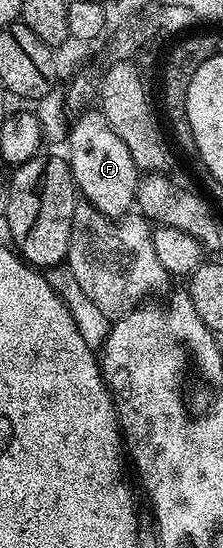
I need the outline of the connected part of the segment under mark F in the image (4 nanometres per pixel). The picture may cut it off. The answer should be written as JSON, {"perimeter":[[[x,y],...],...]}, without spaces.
{"perimeter":[[[98,108],[80,114],[71,123],[66,139],[67,158],[77,191],[85,201],[98,208],[108,218],[124,217],[135,205],[140,171],[122,138],[110,128],[110,120]]]}

